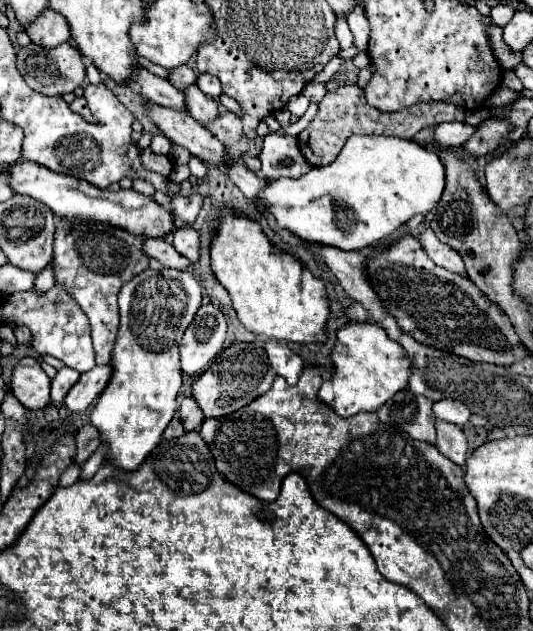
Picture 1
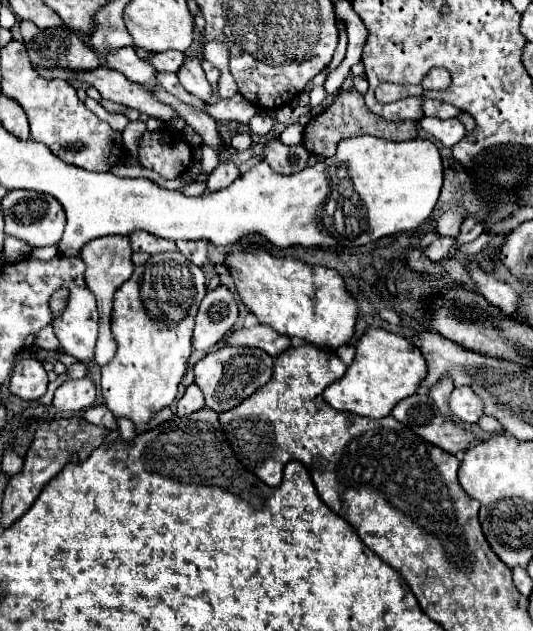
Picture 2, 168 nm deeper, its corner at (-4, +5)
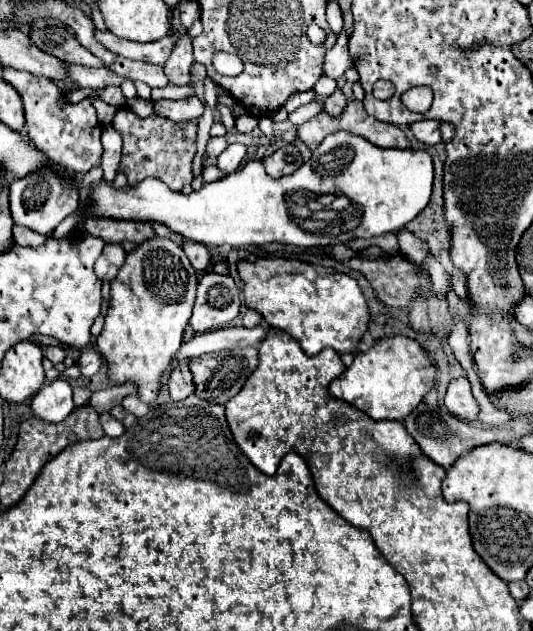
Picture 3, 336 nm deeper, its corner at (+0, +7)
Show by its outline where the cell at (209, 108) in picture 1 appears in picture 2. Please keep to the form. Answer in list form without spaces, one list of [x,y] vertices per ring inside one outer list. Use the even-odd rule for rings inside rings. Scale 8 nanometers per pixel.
[[[186,58],[184,66],[180,66],[180,70],[178,70],[176,74],[178,74],[182,86],[184,86],[190,94],[194,94],[196,98],[200,98],[200,100],[204,100],[204,102],[210,100],[212,88],[210,88],[210,84],[208,84],[206,76],[204,76],[204,70],[202,70],[198,58]]]

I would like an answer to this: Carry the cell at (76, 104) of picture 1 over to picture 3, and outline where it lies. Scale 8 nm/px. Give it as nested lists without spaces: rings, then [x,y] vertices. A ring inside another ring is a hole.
[[[120,108],[112,120],[112,128],[122,136],[122,160],[120,170],[126,172],[128,184],[134,186],[144,178],[160,178],[170,190],[182,190],[186,184],[194,180],[192,162],[196,154],[196,120],[188,122],[172,122],[168,118],[160,118],[156,114],[148,118],[138,118],[130,108]]]

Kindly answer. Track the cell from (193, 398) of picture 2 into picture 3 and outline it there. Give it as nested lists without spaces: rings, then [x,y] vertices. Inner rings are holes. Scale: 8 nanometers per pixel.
[[[180,362],[174,372],[170,374],[170,398],[174,402],[180,402],[188,396],[194,394],[194,380],[192,380],[192,374],[190,374],[190,368],[186,362]]]

